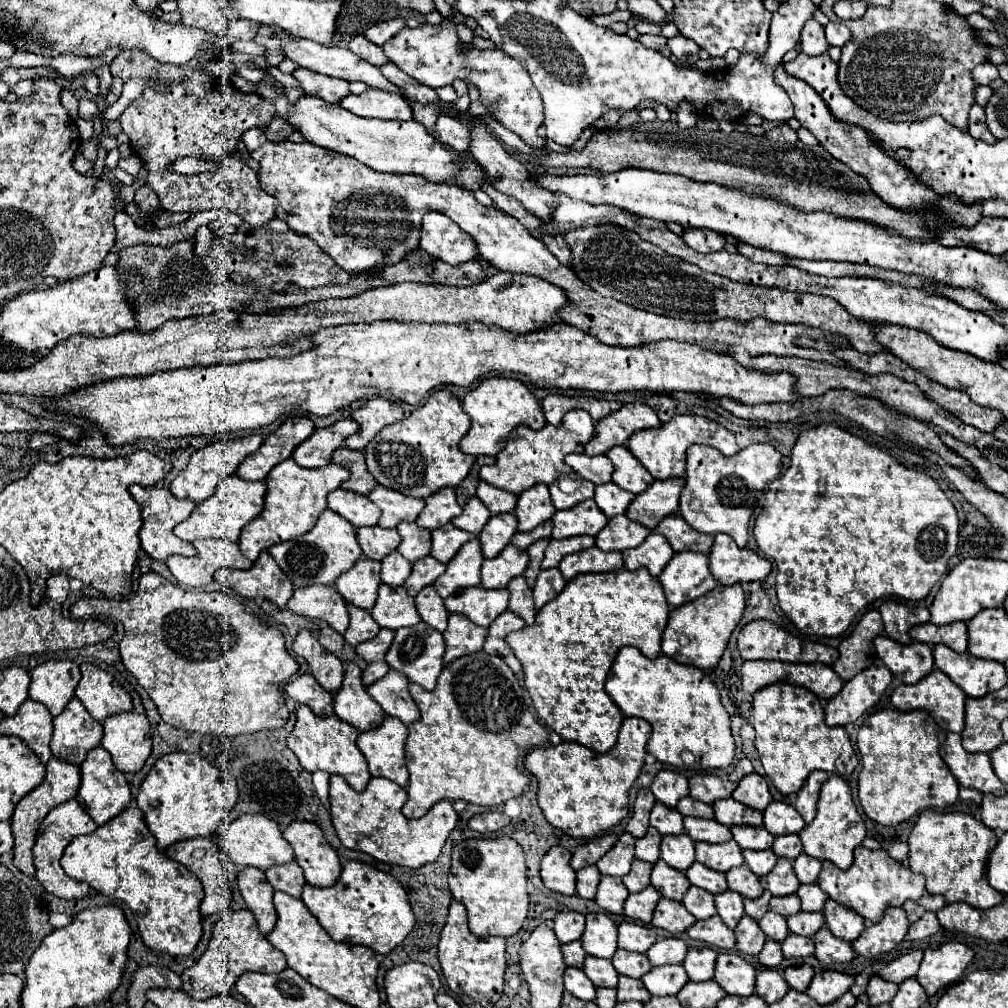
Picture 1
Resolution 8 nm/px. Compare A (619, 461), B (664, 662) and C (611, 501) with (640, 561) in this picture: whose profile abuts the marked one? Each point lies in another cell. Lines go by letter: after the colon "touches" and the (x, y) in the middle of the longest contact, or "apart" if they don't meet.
A: apart
B: apart
C: apart

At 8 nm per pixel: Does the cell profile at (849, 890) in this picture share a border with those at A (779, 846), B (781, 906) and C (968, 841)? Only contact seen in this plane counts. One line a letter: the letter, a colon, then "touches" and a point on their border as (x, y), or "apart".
A: apart
B: apart
C: touches (919, 873)

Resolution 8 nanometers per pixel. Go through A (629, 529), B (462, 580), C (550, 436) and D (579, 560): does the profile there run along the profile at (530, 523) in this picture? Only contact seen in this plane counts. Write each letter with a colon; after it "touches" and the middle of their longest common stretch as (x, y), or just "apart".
A: apart
B: apart
C: touches (533, 485)
D: apart

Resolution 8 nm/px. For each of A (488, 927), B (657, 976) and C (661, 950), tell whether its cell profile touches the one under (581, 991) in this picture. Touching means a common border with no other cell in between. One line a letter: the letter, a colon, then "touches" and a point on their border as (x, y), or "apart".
A: apart
B: apart
C: apart

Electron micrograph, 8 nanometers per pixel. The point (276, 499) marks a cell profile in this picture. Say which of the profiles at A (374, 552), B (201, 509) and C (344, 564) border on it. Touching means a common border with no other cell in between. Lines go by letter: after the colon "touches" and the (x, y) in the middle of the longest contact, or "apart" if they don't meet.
A: apart
B: touches (258, 515)
C: touches (300, 535)

